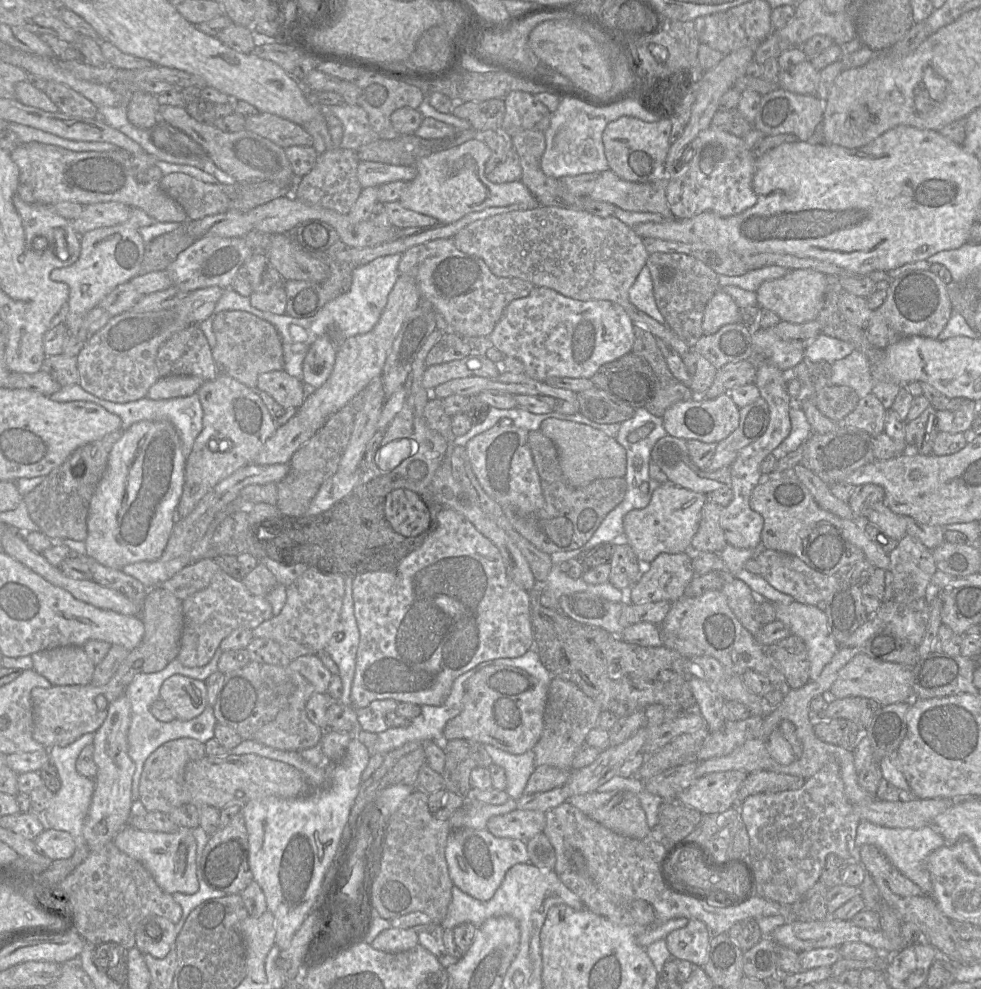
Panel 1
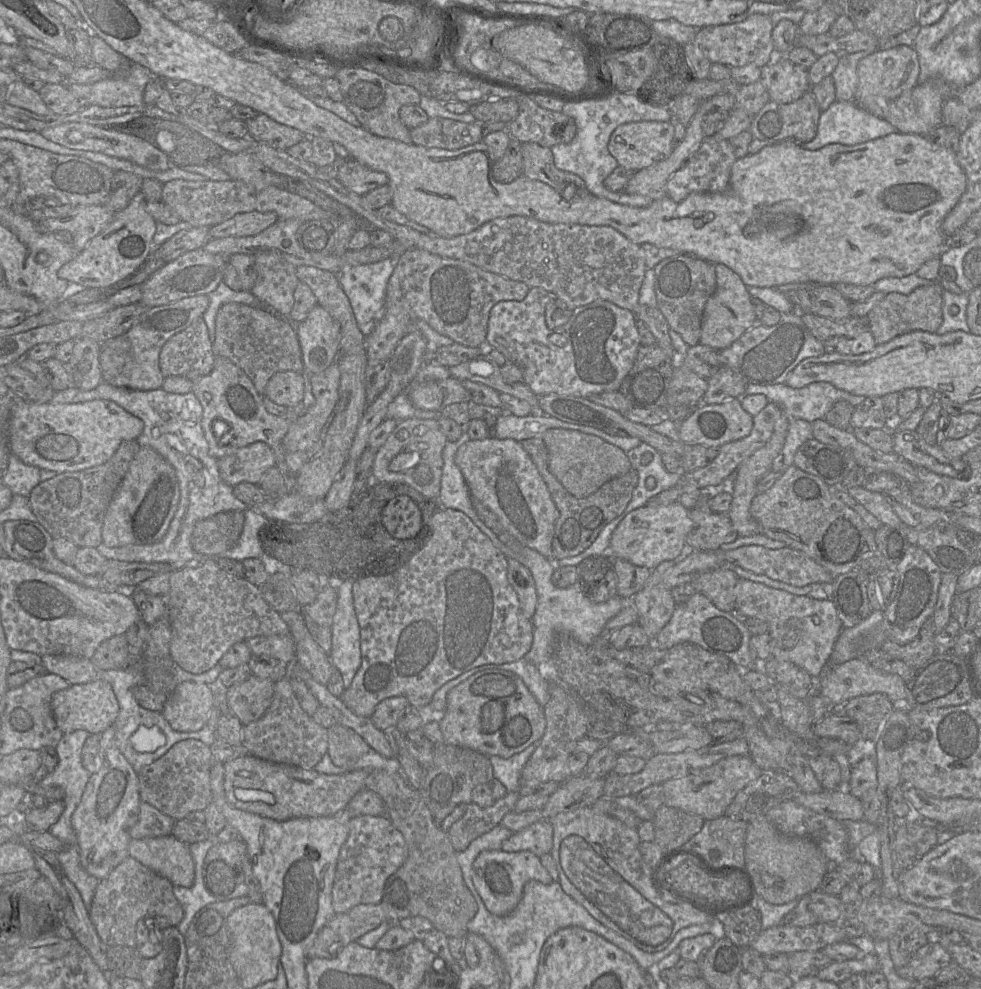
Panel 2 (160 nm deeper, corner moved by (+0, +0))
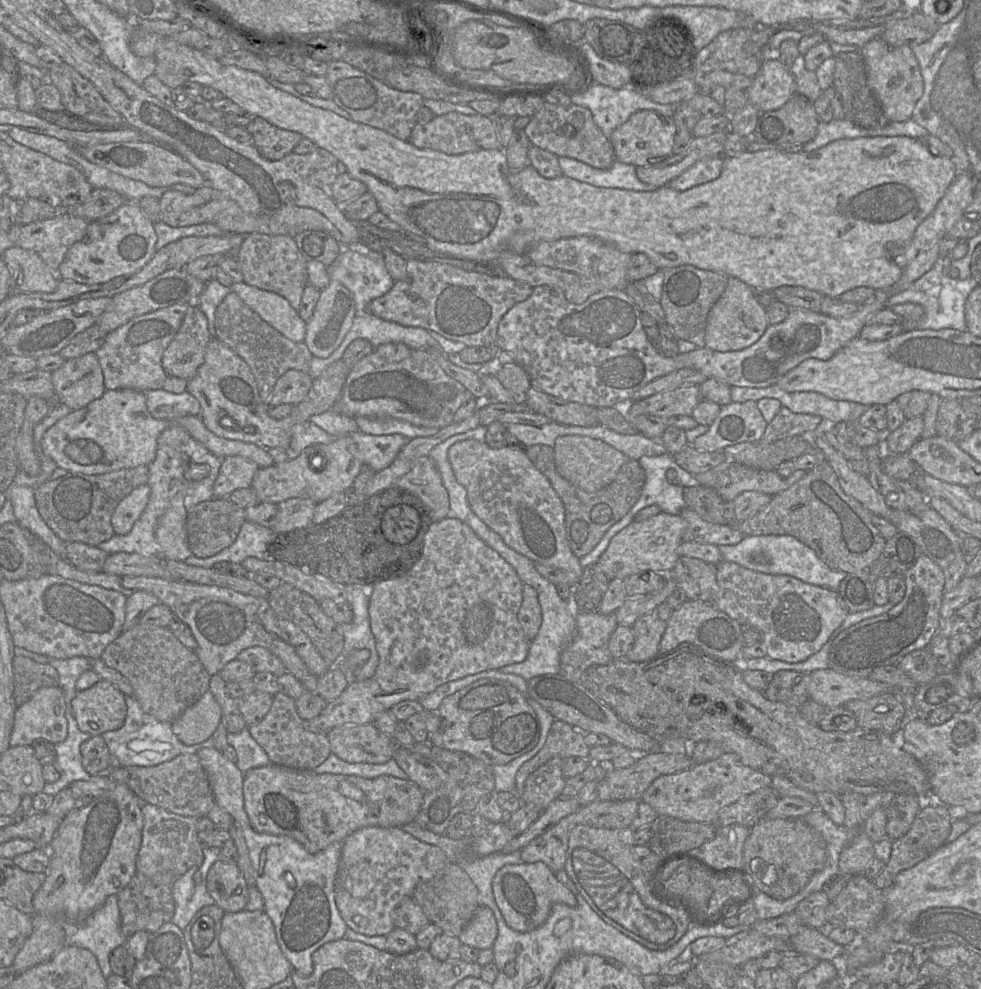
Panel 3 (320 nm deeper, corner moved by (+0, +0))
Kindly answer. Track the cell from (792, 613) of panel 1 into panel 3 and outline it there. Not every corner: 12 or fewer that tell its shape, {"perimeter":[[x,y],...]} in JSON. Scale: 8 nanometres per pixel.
{"perimeter":[[717,564],[713,605],[798,663],[849,614],[837,591]]}

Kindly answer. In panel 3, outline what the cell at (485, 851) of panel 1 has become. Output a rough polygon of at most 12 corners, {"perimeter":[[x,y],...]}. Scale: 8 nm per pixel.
{"perimeter":[[543,862],[509,864],[492,881],[509,927],[541,926],[575,895]]}

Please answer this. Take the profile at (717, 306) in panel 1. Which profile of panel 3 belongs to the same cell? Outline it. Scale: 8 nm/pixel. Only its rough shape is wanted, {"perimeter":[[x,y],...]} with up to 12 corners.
{"perimeter":[[137,29],[130,49],[300,133],[437,252],[590,236],[751,288],[891,289],[957,175],[920,139],[745,151],[685,191],[419,149]]}

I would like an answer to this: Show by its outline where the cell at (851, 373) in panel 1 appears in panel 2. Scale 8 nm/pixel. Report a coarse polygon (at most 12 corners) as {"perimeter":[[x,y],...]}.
{"perimeter":[[828,382],[803,388],[748,384],[790,419],[824,419],[840,400],[854,407],[866,397]]}

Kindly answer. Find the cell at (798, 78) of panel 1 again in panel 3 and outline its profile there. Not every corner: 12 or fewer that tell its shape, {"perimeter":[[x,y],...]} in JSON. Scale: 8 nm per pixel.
{"perimeter":[[765,57],[745,93],[760,112],[796,93],[794,74]]}

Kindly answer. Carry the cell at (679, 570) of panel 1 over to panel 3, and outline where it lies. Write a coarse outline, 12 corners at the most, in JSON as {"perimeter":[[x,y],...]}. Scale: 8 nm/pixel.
{"perimeter":[[662,603],[633,624],[626,656],[646,662],[659,645],[672,609]]}

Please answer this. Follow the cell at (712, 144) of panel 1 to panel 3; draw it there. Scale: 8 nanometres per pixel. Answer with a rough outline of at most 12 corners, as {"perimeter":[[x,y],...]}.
{"perimeter":[[723,155],[705,157],[668,186],[685,191],[720,176]]}

